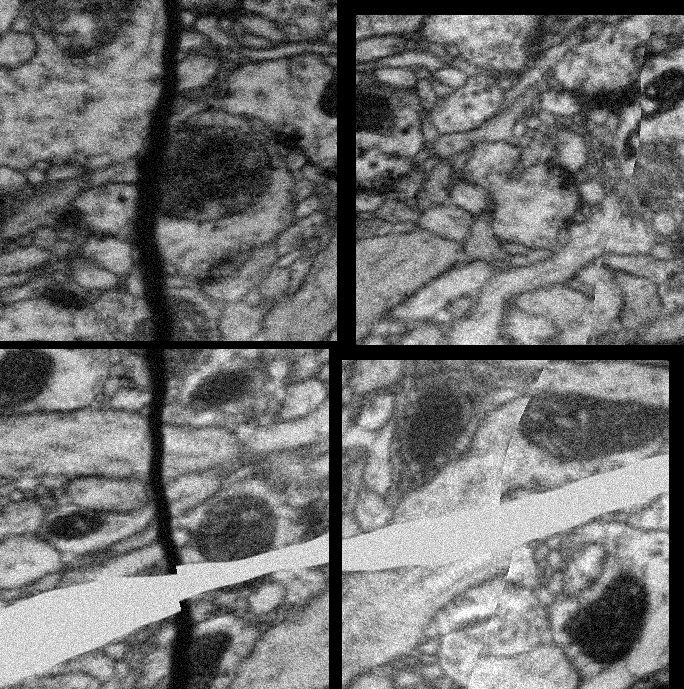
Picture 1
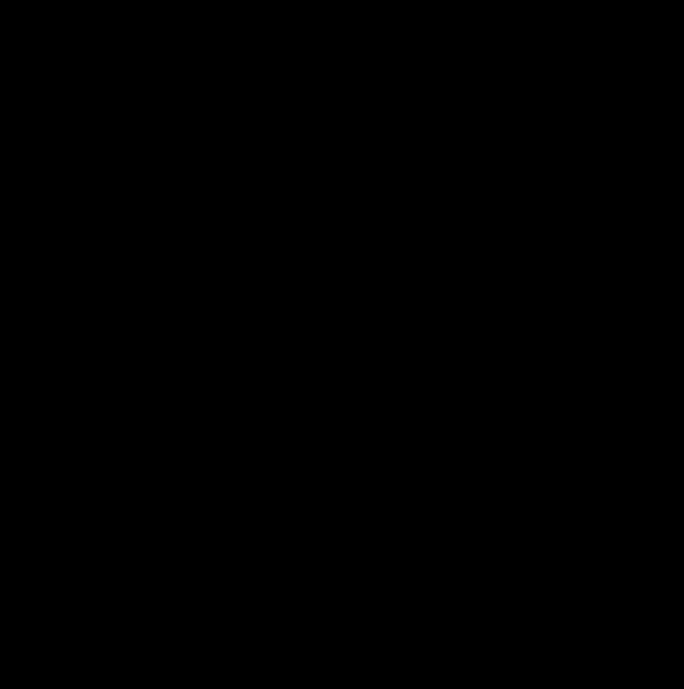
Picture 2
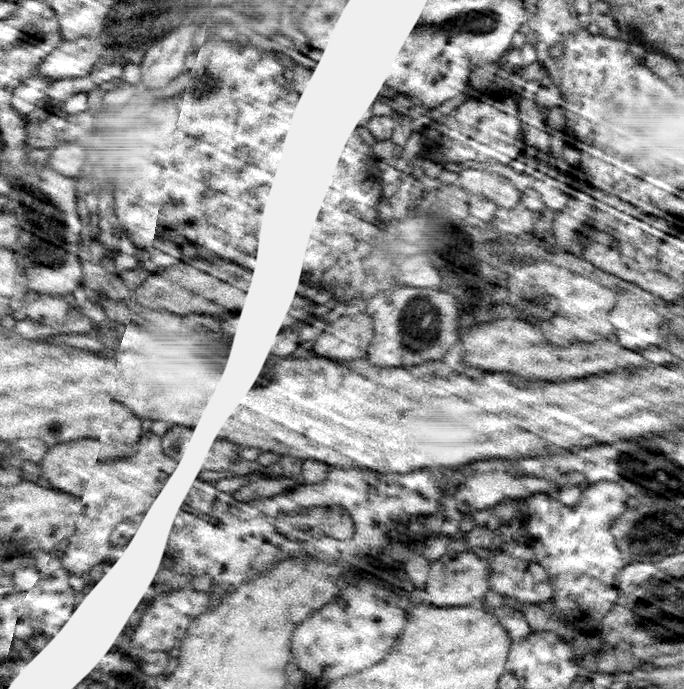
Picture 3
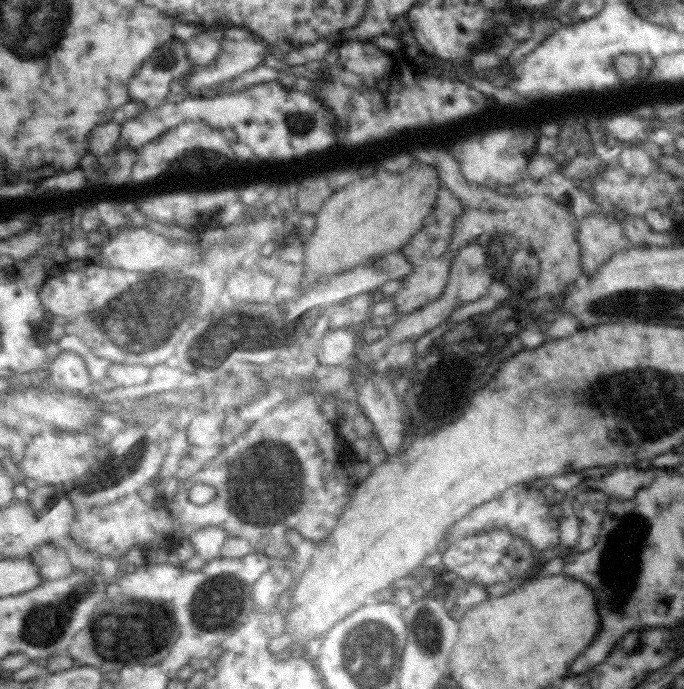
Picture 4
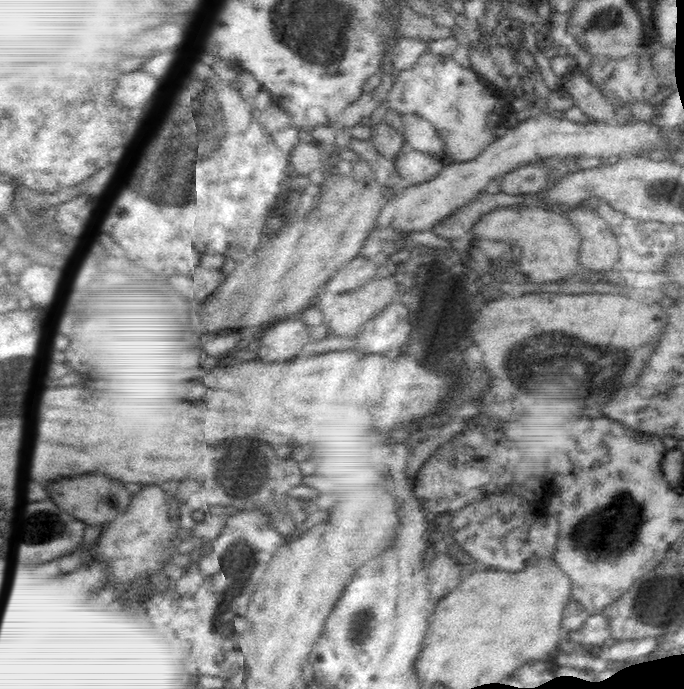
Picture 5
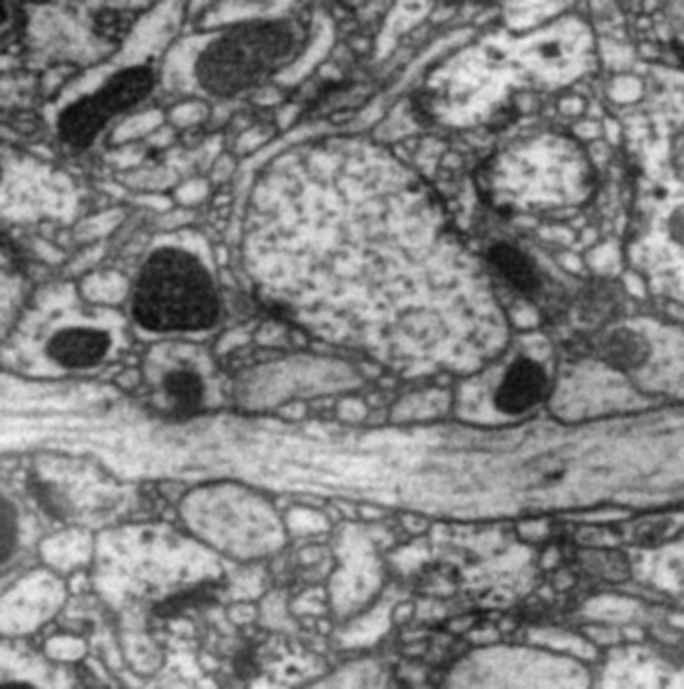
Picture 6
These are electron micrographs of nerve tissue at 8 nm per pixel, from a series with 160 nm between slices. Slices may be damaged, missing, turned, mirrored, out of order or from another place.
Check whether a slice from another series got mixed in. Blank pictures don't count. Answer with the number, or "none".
none

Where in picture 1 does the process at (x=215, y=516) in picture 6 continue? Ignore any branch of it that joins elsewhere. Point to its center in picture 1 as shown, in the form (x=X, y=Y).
(x=112, y=495)

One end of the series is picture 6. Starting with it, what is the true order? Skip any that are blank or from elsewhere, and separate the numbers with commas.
6, 3, 5, 1, 4

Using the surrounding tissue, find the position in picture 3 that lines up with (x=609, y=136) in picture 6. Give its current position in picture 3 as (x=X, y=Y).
(x=544, y=98)

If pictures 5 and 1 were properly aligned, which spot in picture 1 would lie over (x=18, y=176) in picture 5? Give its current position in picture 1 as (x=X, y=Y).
(x=56, y=161)

